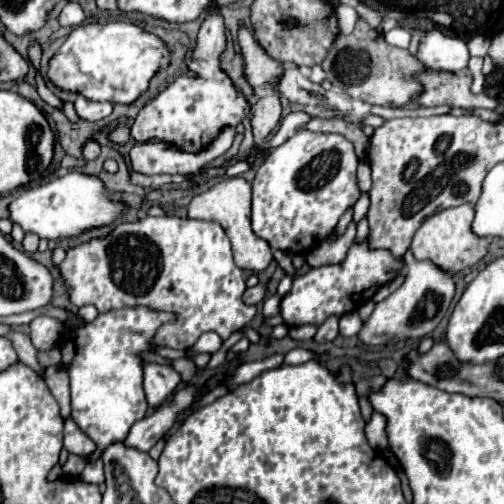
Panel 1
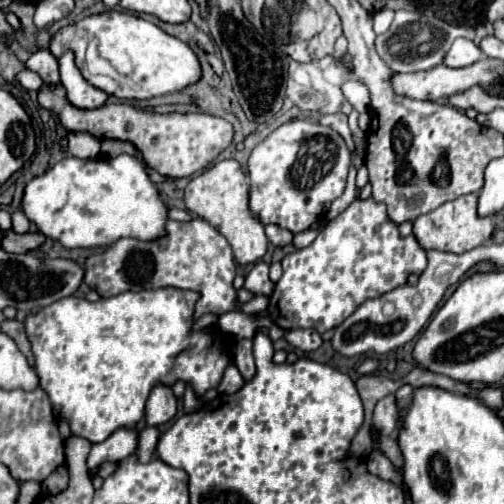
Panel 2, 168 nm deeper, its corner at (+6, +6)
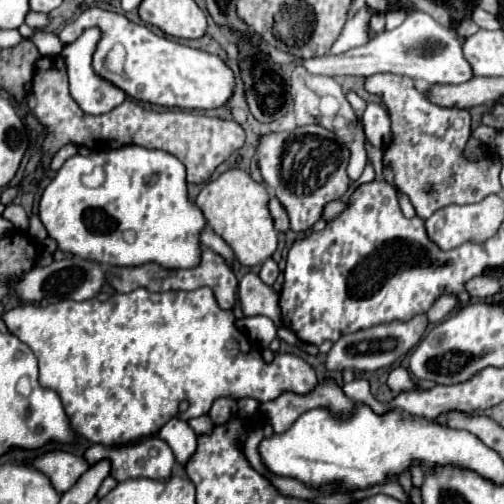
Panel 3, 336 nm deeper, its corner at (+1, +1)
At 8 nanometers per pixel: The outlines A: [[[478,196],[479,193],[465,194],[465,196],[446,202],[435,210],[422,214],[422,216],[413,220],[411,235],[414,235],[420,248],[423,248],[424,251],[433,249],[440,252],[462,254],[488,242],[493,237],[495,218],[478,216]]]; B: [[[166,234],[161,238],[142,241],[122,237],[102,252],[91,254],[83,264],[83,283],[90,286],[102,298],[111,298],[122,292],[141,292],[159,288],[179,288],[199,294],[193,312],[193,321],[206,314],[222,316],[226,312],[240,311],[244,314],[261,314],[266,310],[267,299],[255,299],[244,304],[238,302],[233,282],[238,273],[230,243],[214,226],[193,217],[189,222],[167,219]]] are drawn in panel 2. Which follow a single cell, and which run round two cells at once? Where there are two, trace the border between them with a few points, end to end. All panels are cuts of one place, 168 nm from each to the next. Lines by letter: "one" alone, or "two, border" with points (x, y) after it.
A: one
B: one

